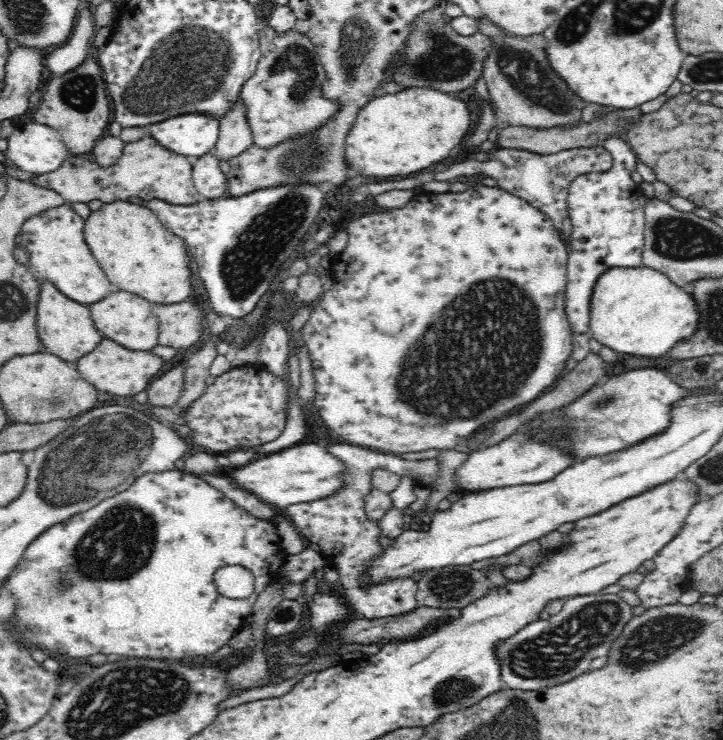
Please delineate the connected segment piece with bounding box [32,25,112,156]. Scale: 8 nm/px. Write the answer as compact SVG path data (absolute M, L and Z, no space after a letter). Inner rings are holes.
M112 25L96 30L92 42L92 53L86 57L78 68L61 75L52 76L42 89L38 110L32 114L32 120L51 126L57 130L72 156L89 154L96 143L107 134L112 116L111 100L107 94L107 84L103 79L95 52L102 48L110 39Z

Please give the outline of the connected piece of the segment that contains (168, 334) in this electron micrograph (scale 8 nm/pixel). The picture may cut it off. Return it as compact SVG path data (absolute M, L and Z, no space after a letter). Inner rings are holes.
M180 302L176 306L154 304L156 318L160 324L160 342L162 346L186 348L200 340L202 336L202 318L206 308L200 310L194 304Z

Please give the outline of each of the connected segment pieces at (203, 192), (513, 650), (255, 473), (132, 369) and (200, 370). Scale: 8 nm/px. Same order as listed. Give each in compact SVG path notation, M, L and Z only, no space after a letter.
M212 154L192 159L193 181L202 199L218 199L228 195L227 176L220 169L219 160Z
M590 594L568 597L560 612L548 620L535 620L513 637L495 644L504 687L512 690L550 688L592 670L590 663L609 654L612 643L633 617L632 606L617 594Z
M300 444L256 460L244 468L232 470L230 482L256 494L266 504L272 504L273 509L276 506L277 511L284 512L290 505L312 502L334 494L343 485L344 473L342 461L332 458L326 448L316 444Z
M103 338L100 344L84 354L77 364L81 378L84 378L99 391L104 391L117 396L135 396L147 391L148 384L162 372L164 360L154 356L152 352L136 352L136 350L126 350L124 346Z
M210 342L210 344L202 346L196 354L192 354L185 360L183 390L175 408L178 413L185 411L194 400L198 400L204 395L207 388L206 378L210 376L210 366L212 366L214 358L218 356L217 343Z

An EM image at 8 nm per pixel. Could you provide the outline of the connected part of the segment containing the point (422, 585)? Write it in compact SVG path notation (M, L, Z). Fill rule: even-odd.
M444 566L428 569L425 575L417 581L417 593L415 594L417 604L420 607L438 609L458 608L472 604L478 598L486 596L493 588L492 582L481 570L468 566Z

